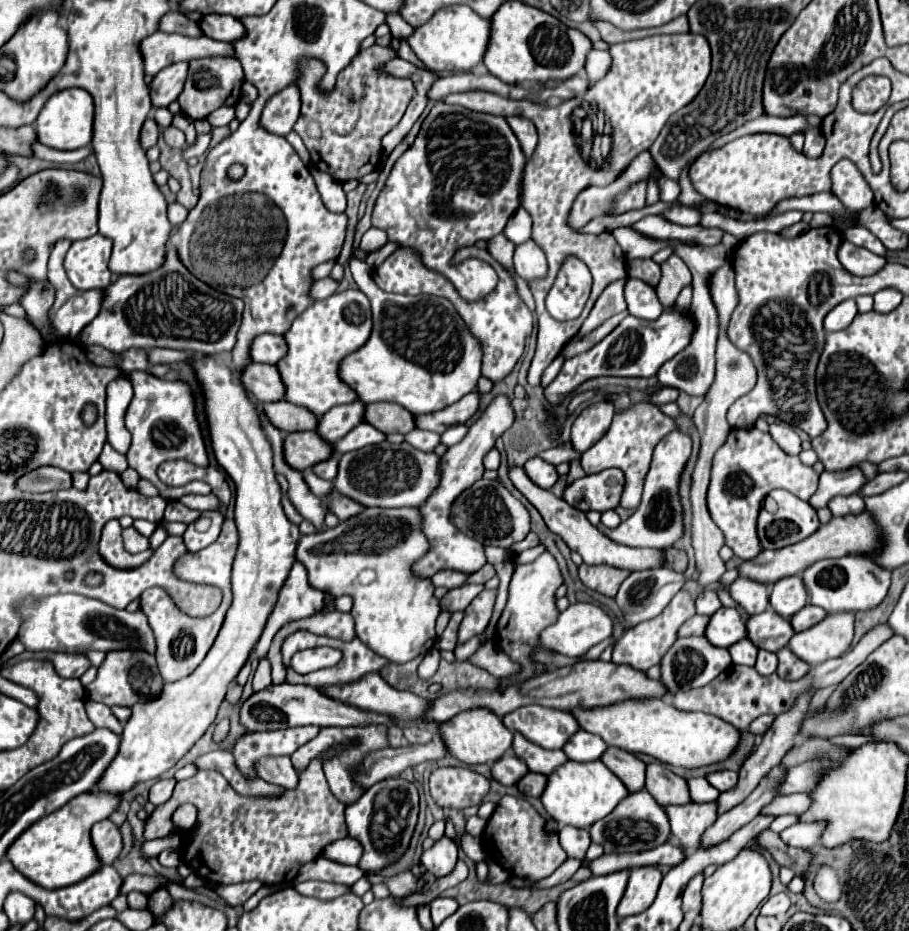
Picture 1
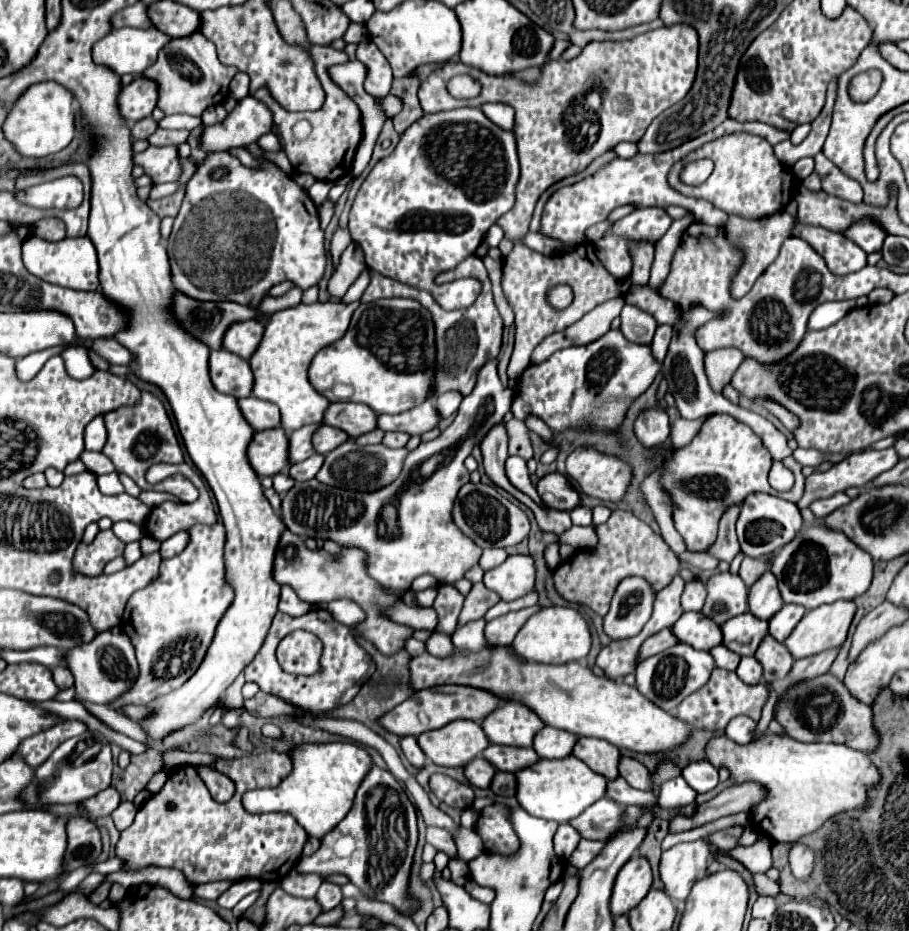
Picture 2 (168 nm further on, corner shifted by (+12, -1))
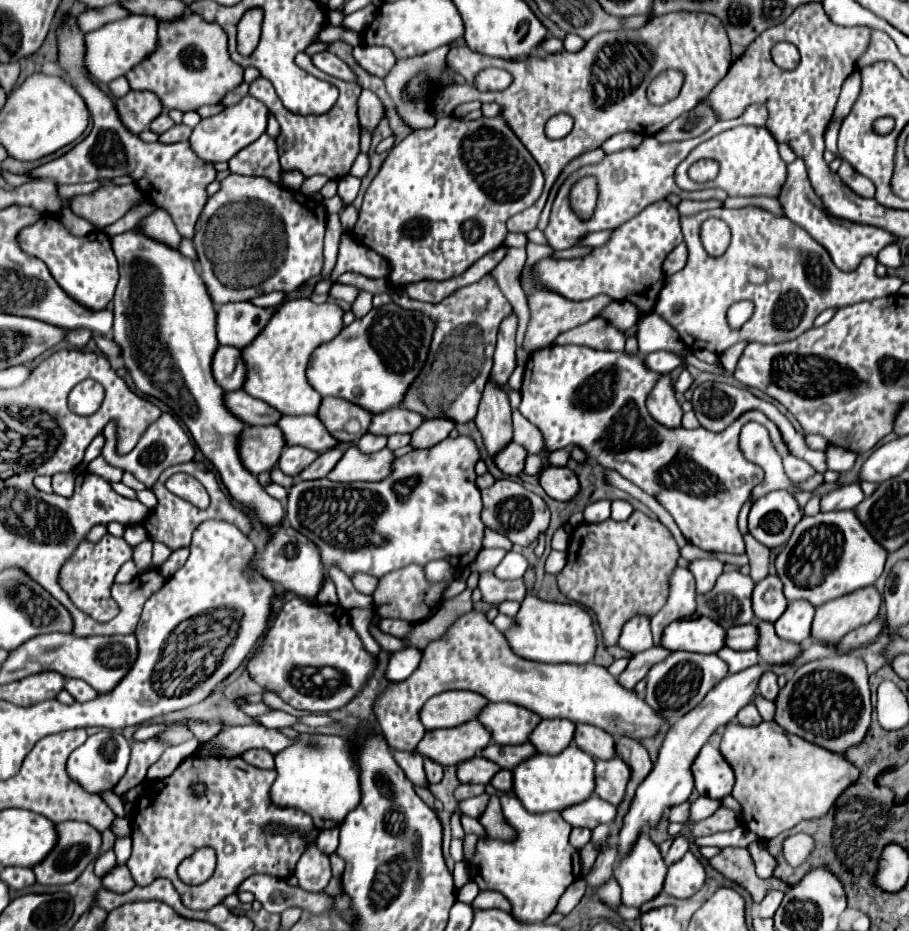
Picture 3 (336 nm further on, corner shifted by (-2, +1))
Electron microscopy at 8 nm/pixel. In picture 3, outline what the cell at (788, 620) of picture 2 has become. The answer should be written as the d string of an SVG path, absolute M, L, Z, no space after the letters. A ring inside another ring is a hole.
M794 600L788 604L786 612L774 622L776 634L784 640L804 642L810 636L810 624L814 618L814 606L806 600Z

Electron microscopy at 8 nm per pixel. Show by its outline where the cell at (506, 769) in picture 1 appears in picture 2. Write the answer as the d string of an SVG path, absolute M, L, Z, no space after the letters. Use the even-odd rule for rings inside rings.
M478 756L464 766L464 776L468 778L468 782L472 786L488 788L490 778L494 778L494 766L490 766L490 762L486 762L482 756Z

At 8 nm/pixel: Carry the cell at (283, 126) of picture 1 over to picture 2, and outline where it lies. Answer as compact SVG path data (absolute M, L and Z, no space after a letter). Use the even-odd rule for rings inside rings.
M252 96L242 98L236 108L218 124L204 126L198 144L206 154L228 152L230 148L244 148L256 142L262 134L272 130L270 110Z

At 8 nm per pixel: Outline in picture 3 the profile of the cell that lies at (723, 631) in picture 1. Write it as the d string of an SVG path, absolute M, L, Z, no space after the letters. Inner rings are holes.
M688 616L672 622L662 636L662 646L668 650L688 650L700 654L718 652L724 646L726 630L704 616Z

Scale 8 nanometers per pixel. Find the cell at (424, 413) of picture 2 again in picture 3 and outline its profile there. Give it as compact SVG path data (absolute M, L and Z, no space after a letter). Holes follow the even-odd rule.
M390 408L388 412L380 412L372 418L372 426L368 432L372 434L384 434L384 436L392 436L392 434L412 434L420 424L424 424L424 416L420 418L420 414L416 412L408 412L406 408Z

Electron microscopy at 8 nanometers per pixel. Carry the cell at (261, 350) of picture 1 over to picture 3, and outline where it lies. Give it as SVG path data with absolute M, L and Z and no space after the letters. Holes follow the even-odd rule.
M252 302L224 304L218 310L218 322L216 322L218 342L242 350L244 346L252 344L252 340L264 330L268 318L274 316L276 308L280 306L282 304L272 308L258 308Z

